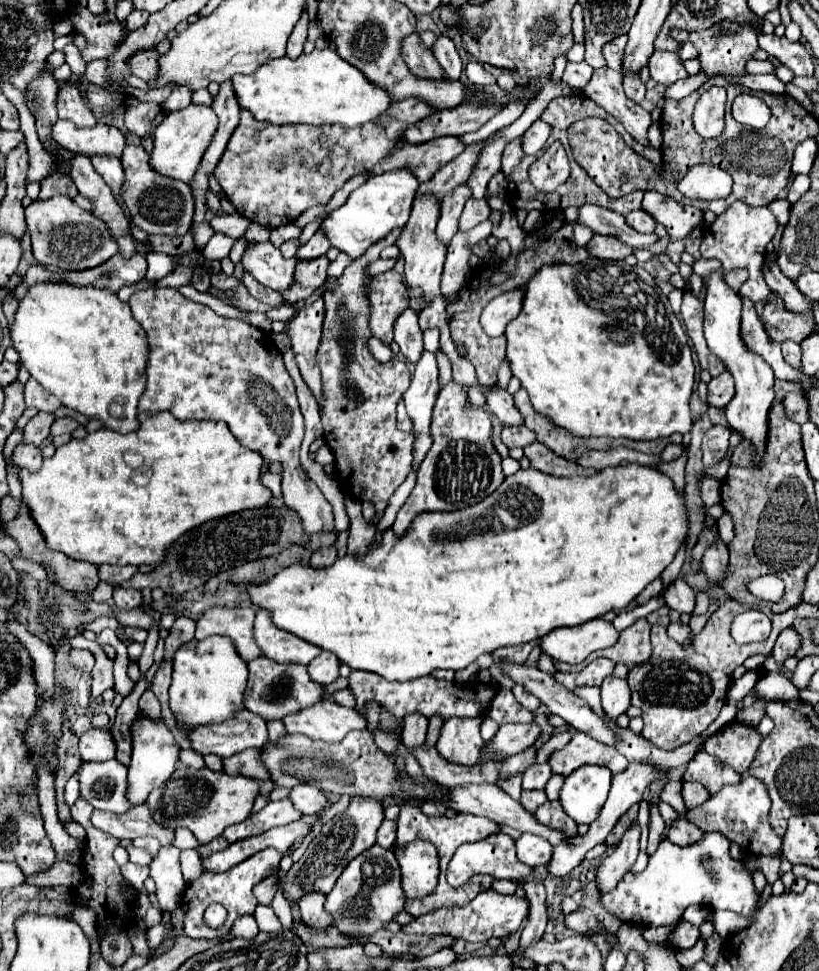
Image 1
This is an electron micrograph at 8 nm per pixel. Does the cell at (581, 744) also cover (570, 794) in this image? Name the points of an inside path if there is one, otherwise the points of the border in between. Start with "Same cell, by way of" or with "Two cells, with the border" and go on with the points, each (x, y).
Two cells, with the border (566, 776), (571, 775), (571, 773), (574, 773), (577, 769), (580, 769), (581, 767), (589, 765), (605, 766), (606, 768), (609, 768), (614, 774)

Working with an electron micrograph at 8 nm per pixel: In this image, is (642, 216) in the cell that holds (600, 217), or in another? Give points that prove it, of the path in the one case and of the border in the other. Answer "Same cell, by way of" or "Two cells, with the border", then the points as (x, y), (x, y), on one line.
Two cells, with the border (625, 216), (625, 219), (629, 222), (629, 225), (633, 229), (636, 229), (636, 232), (654, 233)

